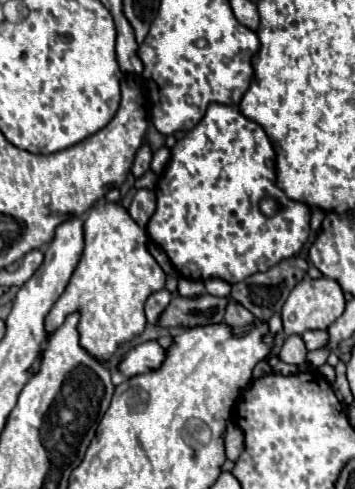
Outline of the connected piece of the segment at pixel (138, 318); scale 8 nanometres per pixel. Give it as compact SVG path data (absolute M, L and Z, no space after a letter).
M107 203L103 207L91 209L85 215L83 235L85 247L79 265L75 267L67 289L51 307L45 329L47 335L55 333L55 329L59 329L59 325L71 313L79 311L79 345L91 357L105 363L119 349L119 345L133 341L143 333L147 325L143 305L151 293L165 287L165 273L145 247L145 229L139 227L117 203Z

